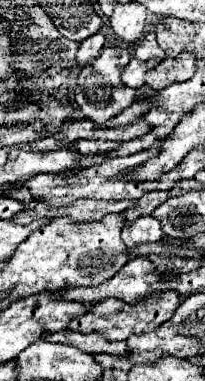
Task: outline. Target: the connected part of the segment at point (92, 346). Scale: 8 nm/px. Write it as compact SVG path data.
M63 329L63 331L55 331L55 333L47 331L47 333L43 333L43 339L53 341L53 343L75 345L85 353L127 355L125 341L107 341L107 339L103 339L103 335L99 335L99 331L91 331L91 333L79 333L79 331L71 331L71 329Z

